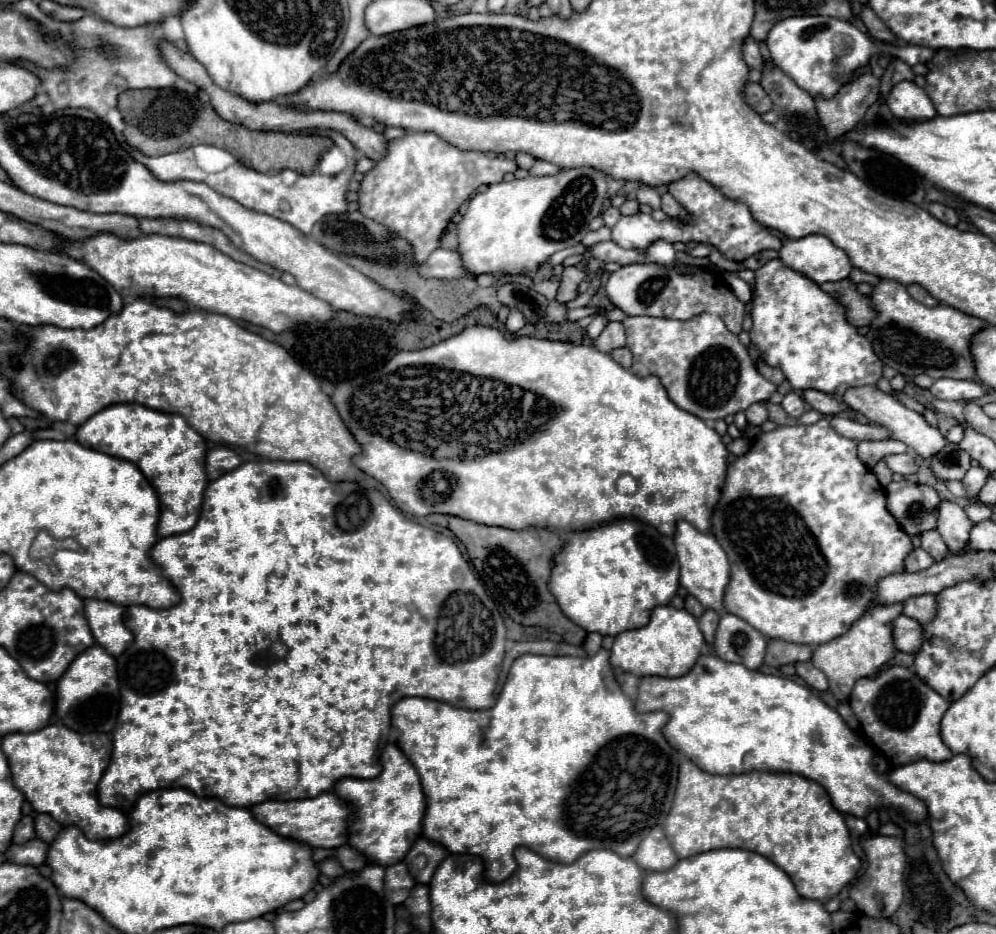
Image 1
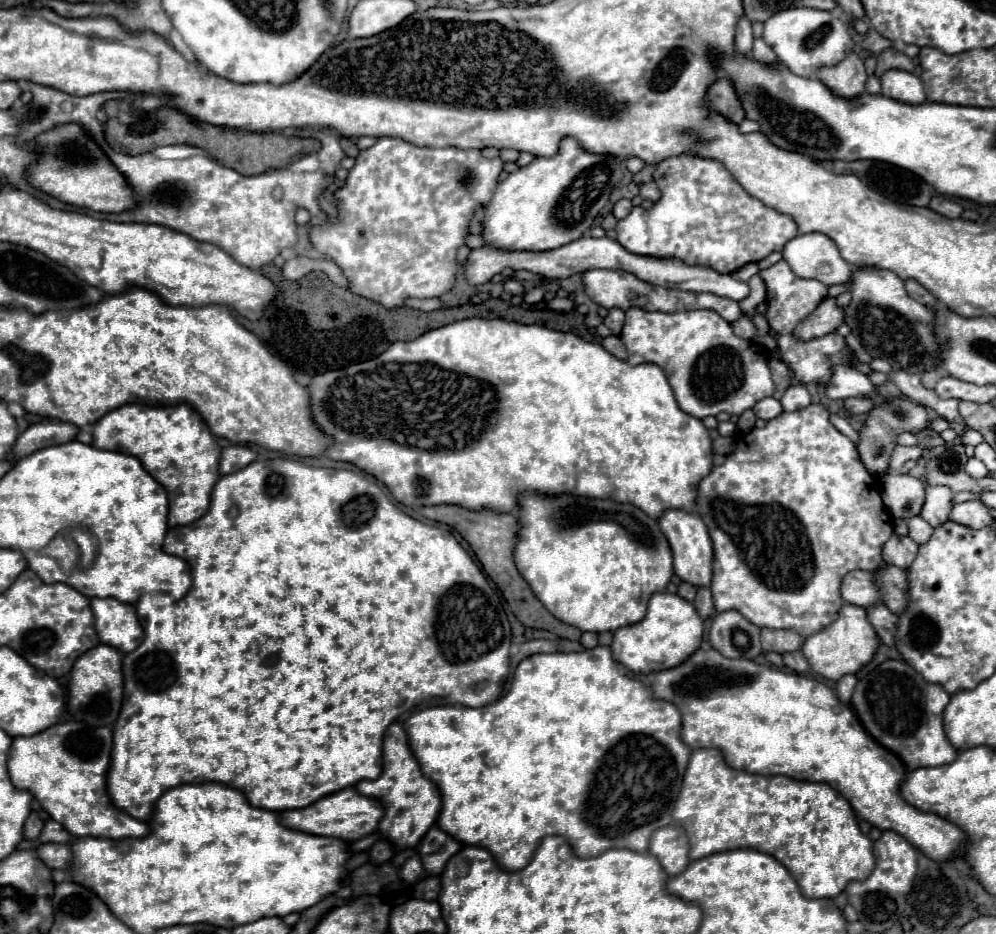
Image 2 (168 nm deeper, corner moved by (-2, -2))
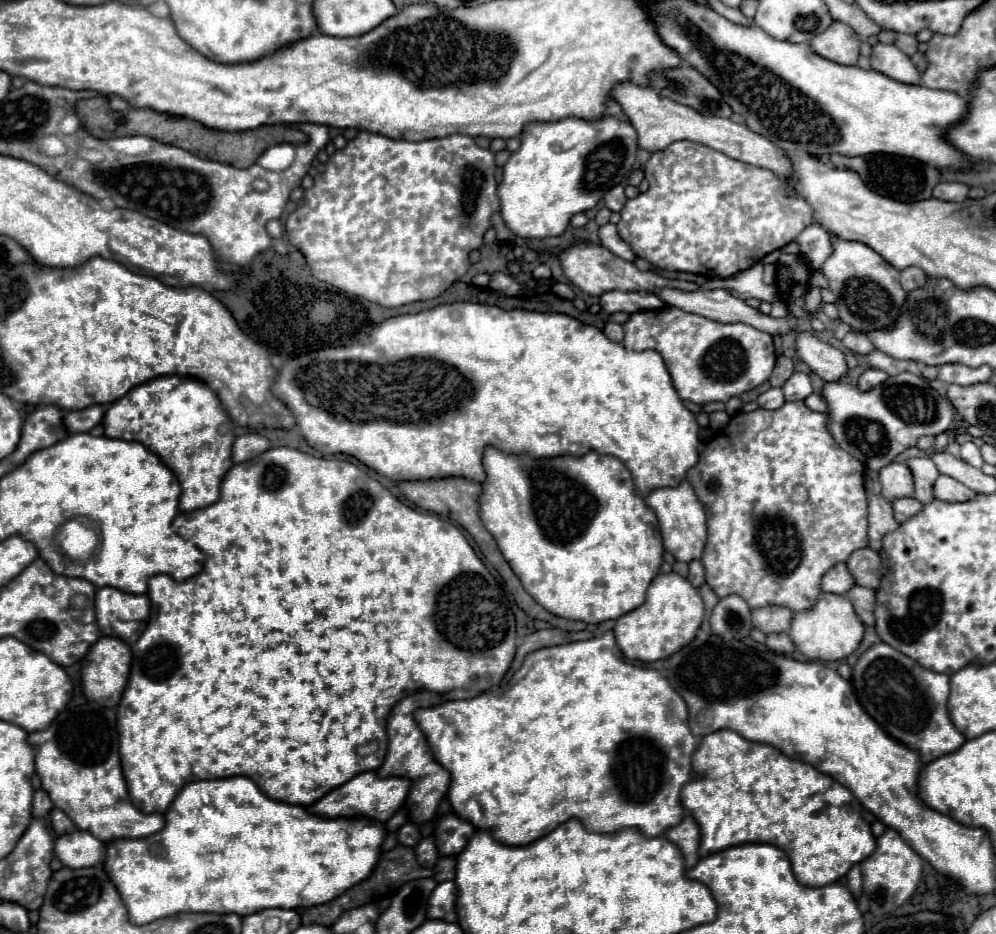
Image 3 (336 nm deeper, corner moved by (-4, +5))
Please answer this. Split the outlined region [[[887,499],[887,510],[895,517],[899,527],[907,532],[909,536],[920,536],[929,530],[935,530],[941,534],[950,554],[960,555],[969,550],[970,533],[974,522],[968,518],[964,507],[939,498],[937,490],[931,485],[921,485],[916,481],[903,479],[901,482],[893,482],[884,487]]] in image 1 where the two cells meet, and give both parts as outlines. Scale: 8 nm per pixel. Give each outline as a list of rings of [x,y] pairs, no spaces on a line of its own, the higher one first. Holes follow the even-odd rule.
[[[903,479],[891,481],[884,489],[887,510],[909,536],[920,536],[937,528],[942,500],[931,485]]]
[[[946,499],[940,502],[936,529],[947,544],[950,554],[960,555],[969,550],[973,525],[964,507]]]

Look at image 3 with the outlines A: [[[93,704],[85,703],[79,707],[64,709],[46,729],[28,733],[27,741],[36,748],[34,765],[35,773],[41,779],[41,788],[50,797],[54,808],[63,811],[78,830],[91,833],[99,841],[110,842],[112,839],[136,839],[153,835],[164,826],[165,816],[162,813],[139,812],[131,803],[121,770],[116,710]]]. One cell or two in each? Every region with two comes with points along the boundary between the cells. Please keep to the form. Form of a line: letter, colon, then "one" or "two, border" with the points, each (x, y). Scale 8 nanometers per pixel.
A: one

